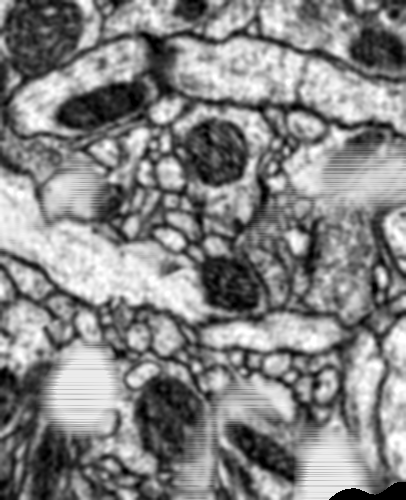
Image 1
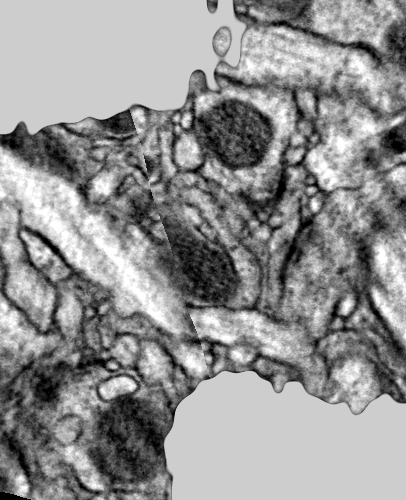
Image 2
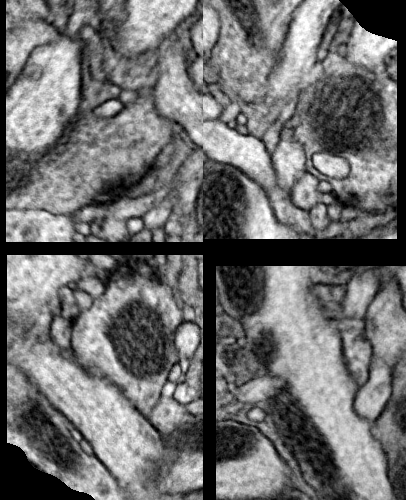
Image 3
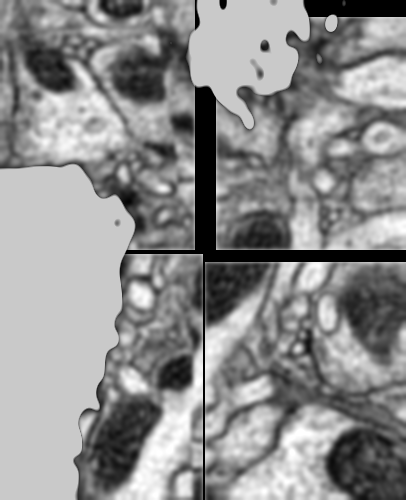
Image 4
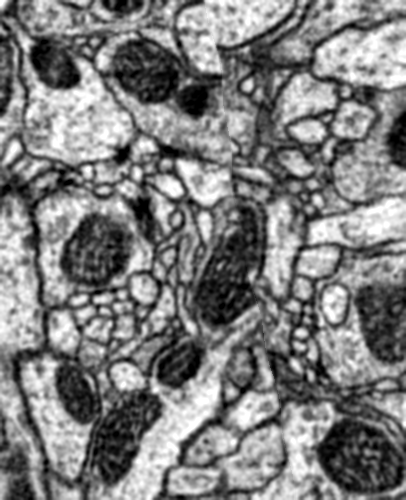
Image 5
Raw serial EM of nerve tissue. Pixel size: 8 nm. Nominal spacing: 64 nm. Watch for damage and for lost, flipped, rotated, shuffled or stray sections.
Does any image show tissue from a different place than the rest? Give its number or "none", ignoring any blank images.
none

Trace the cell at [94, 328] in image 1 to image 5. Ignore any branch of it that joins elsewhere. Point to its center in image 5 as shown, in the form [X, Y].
[253, 408]

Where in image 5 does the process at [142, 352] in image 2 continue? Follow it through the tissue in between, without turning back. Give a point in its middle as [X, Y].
[314, 263]

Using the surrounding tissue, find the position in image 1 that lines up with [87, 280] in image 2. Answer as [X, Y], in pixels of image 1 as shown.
[72, 293]

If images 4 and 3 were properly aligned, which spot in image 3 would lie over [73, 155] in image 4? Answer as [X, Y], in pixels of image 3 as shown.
[53, 286]

